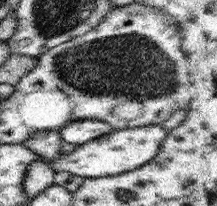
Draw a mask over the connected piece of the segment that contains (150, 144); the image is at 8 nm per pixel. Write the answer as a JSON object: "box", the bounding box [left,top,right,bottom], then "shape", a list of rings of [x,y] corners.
{"box":[49,123,169,178],"shape":[[[161,123],[134,129],[115,130],[79,145],[77,149],[68,154],[59,154],[53,163],[49,164],[55,171],[68,171],[84,178],[119,175],[125,171],[139,169],[142,165],[149,163],[159,153],[168,130],[169,125]]]}

